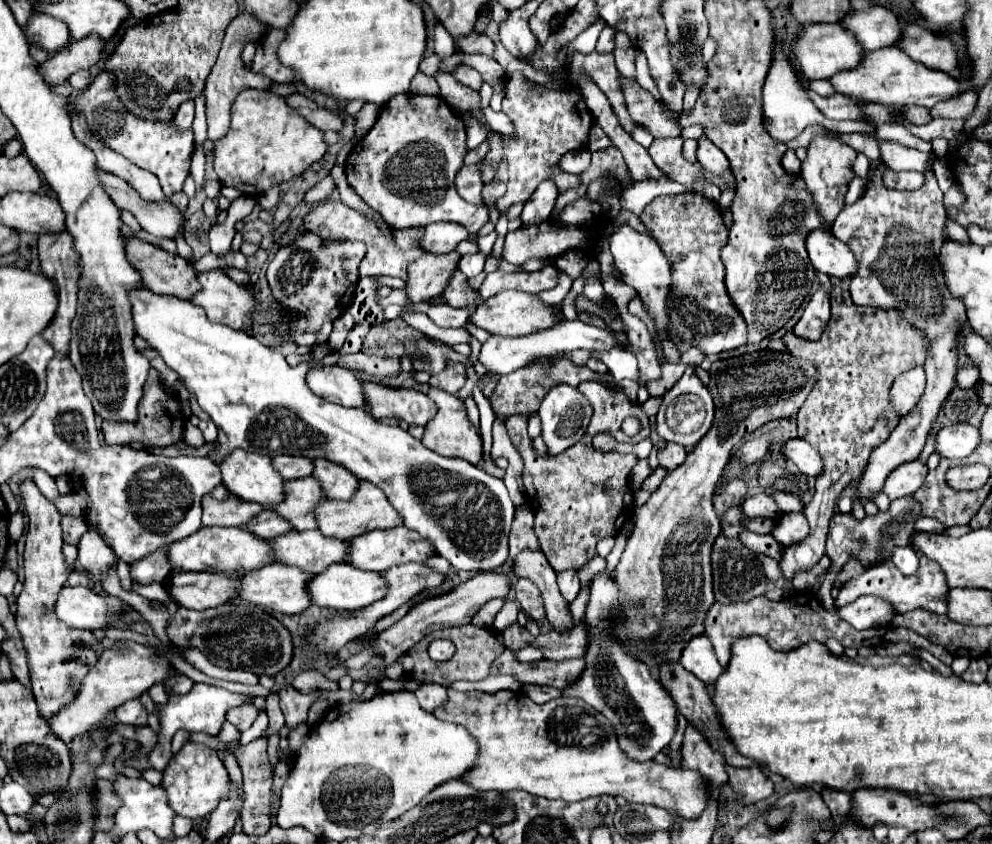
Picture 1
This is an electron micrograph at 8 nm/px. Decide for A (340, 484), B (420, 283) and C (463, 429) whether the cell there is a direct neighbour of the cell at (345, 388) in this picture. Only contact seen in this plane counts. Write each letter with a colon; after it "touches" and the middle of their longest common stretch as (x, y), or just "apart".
A: apart
B: apart
C: apart

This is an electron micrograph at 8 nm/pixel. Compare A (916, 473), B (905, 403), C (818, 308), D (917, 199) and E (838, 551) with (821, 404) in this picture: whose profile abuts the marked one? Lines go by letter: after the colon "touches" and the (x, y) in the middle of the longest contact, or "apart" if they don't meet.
A: apart
B: touches (891, 385)
C: touches (829, 315)
D: touches (901, 314)
E: touches (827, 533)

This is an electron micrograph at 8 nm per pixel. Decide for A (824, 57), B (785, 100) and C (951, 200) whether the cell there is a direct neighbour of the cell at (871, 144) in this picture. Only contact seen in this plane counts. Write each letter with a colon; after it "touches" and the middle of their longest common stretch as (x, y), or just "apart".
A: apart
B: touches (855, 131)
C: apart

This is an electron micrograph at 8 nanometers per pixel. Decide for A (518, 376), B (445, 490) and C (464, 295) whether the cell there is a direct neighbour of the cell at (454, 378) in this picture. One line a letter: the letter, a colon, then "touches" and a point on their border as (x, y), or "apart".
A: apart
B: apart
C: apart

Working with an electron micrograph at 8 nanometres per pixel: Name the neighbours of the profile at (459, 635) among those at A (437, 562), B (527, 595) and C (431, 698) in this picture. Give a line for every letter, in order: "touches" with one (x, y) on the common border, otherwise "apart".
A: apart
B: apart
C: touches (436, 682)

